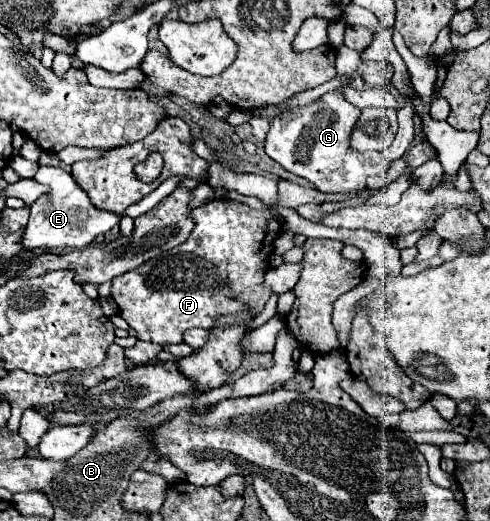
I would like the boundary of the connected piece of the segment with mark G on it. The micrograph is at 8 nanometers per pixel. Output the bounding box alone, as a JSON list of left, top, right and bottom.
[265,94,403,192]

